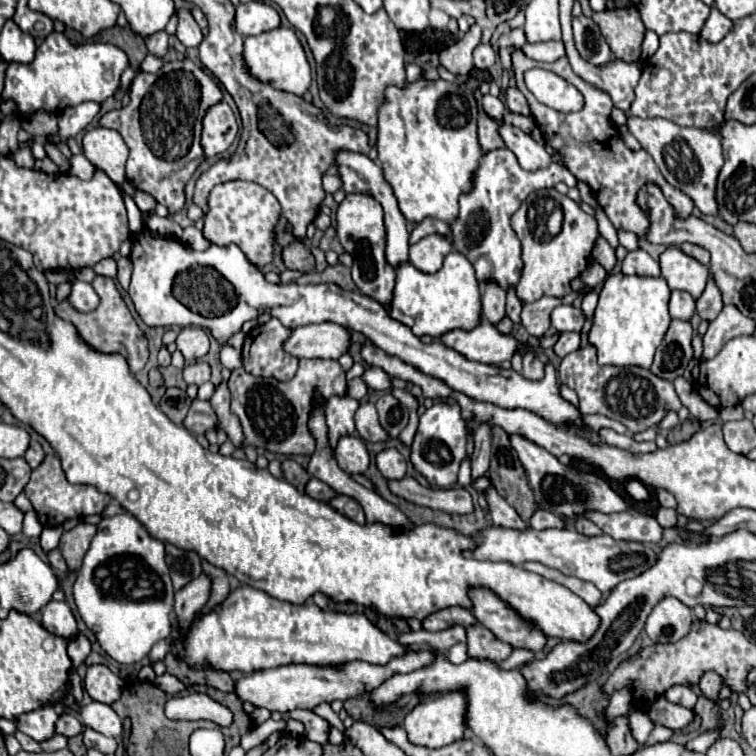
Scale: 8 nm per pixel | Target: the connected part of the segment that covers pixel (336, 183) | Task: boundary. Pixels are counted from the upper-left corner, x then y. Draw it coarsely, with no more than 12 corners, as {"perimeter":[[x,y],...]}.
{"perimeter":[[325,174],[322,185],[326,193],[334,194],[342,188],[337,175]]}

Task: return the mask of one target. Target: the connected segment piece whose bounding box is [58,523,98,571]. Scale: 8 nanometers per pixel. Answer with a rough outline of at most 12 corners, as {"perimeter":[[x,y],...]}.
{"perimeter":[[80,523],[60,539],[70,571],[78,571],[98,527]]}

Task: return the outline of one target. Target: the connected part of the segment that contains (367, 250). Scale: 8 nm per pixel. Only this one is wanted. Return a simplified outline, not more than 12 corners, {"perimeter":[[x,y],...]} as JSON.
{"perimeter":[[346,195],[336,235],[352,255],[360,293],[388,307],[394,267],[386,263],[380,203]]}

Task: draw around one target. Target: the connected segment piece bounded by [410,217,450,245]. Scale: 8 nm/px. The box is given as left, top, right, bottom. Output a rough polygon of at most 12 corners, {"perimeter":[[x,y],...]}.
{"perimeter":[[426,217],[410,233],[410,243],[440,233],[450,237],[448,223]]}

